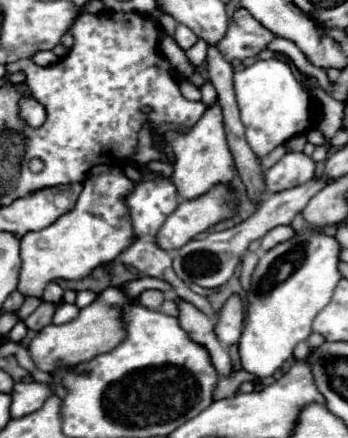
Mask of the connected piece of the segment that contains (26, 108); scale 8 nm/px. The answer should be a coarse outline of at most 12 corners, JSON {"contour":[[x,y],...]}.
{"contour":[[21,98],[21,116],[31,126],[41,126],[45,108],[33,98]]}

